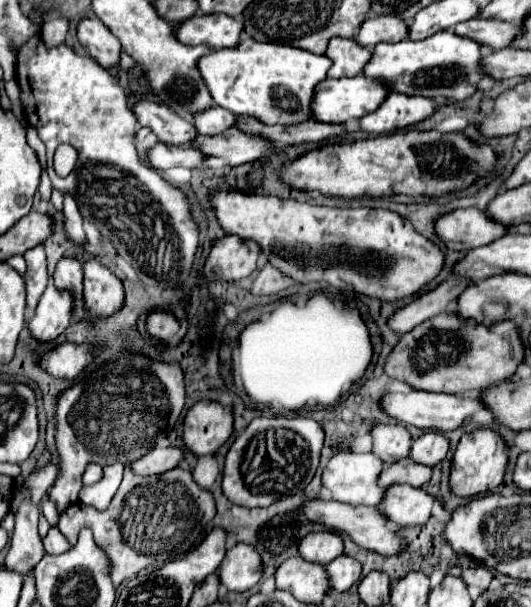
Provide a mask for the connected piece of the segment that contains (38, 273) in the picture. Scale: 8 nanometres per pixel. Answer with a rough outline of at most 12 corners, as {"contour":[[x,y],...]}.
{"contour":[[44,247],[24,253],[28,263],[26,311],[34,311],[48,285]]}

